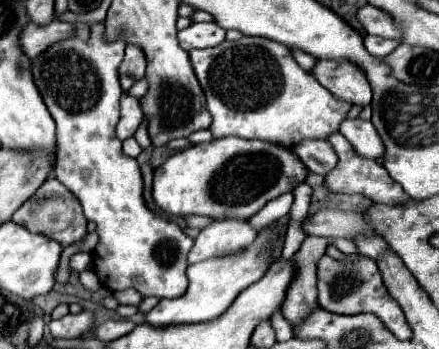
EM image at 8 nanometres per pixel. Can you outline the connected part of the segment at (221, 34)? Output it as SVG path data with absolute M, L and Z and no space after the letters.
M191 23L187 29L179 31L179 43L185 51L217 47L225 41L225 29L217 23Z

